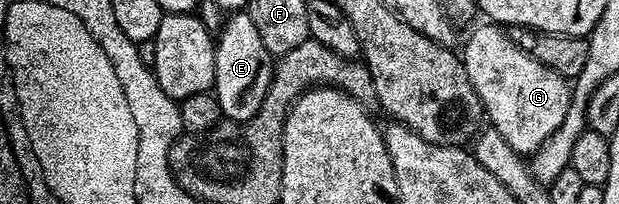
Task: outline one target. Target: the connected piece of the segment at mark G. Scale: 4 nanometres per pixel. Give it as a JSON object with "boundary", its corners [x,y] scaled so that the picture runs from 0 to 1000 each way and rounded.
{"boundary":[[[780,108],[775,137],[764,142],[754,221],[745,250],[745,289],[764,441],[780,505],[780,544],[792,623],[800,627],[803,657],[809,657],[809,676],[816,676],[816,696],[822,696],[832,745],[863,755],[900,637],[900,618],[913,598],[913,559],[922,515],[924,417],[906,363],[887,343],[887,324],[868,304],[853,255],[835,230],[808,123]]]}

